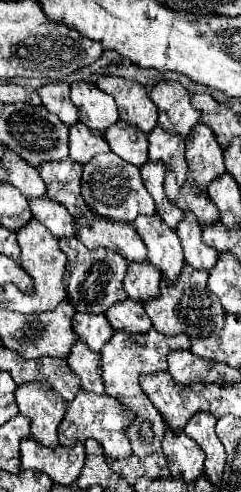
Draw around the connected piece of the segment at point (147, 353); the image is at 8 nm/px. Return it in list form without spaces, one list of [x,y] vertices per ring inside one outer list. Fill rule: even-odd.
[[[153,328],[143,334],[143,338],[127,338],[125,334],[115,332],[113,338],[105,344],[105,348],[101,350],[101,370],[103,370],[103,382],[105,382],[105,394],[115,398],[121,406],[125,406],[127,410],[135,412],[135,422],[125,430],[127,438],[131,440],[131,448],[133,454],[139,458],[151,456],[155,452],[161,452],[161,442],[165,438],[165,420],[161,418],[161,414],[151,406],[151,400],[147,398],[147,394],[141,388],[139,378],[145,374],[157,374],[157,372],[165,372],[167,370],[167,354],[173,350],[191,350],[191,340],[189,336],[175,336],[175,338],[163,338],[163,334],[155,332]],[[143,420],[149,420],[153,424],[153,432],[155,432],[155,442],[153,444],[143,444],[139,440],[139,424]]]

